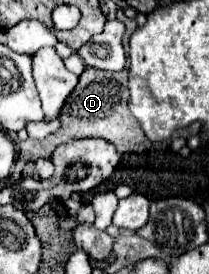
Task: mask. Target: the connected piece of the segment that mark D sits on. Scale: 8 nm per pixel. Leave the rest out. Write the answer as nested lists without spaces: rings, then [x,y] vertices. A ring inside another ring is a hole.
[[[86,68],[80,76],[78,86],[74,88],[74,92],[70,94],[70,98],[66,100],[66,104],[60,112],[60,122],[62,122],[60,130],[56,130],[54,134],[50,134],[42,142],[36,142],[32,138],[28,138],[26,142],[18,142],[16,166],[30,162],[30,160],[38,160],[38,158],[50,158],[58,144],[64,144],[64,142],[74,140],[74,138],[104,138],[104,140],[112,142],[120,154],[144,152],[150,148],[158,148],[154,142],[150,142],[146,138],[142,126],[138,126],[138,120],[130,114],[128,98],[130,98],[130,94],[128,94],[128,70],[102,72],[96,68]]]

